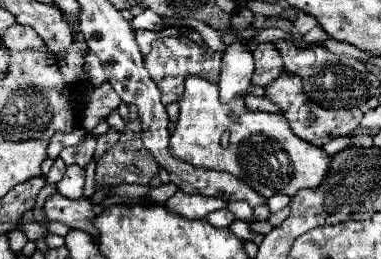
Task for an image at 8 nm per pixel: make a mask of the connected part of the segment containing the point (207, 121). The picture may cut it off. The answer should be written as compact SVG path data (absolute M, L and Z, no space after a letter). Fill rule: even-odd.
M189 77L185 81L185 93L179 101L181 113L175 133L169 141L169 153L197 169L215 169L233 173L243 179L251 189L265 197L277 193L295 197L301 189L317 189L331 167L331 155L313 143L305 143L283 123L279 113L247 111L243 99L233 99L231 103L219 101L219 91L215 83L199 77ZM229 129L229 145L221 145L221 135Z

